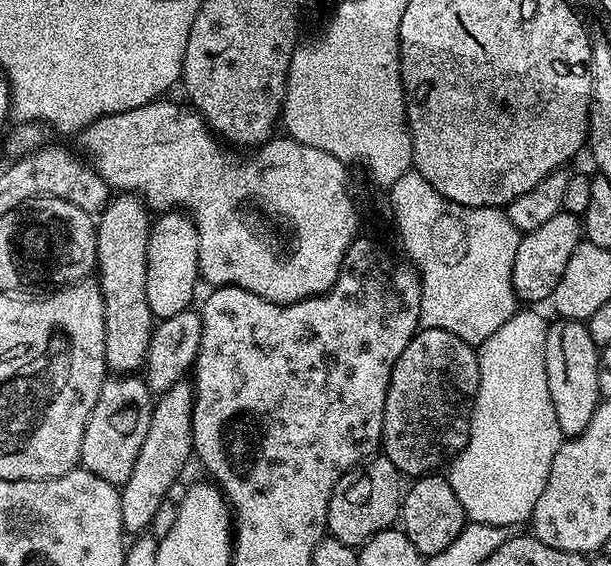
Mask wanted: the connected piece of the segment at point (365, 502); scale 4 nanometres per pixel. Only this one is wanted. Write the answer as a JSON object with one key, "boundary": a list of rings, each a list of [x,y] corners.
{"boundary":[[[384,455],[366,457],[343,473],[335,483],[327,511],[327,529],[332,537],[360,547],[379,531],[398,524],[403,496],[403,474]]]}

